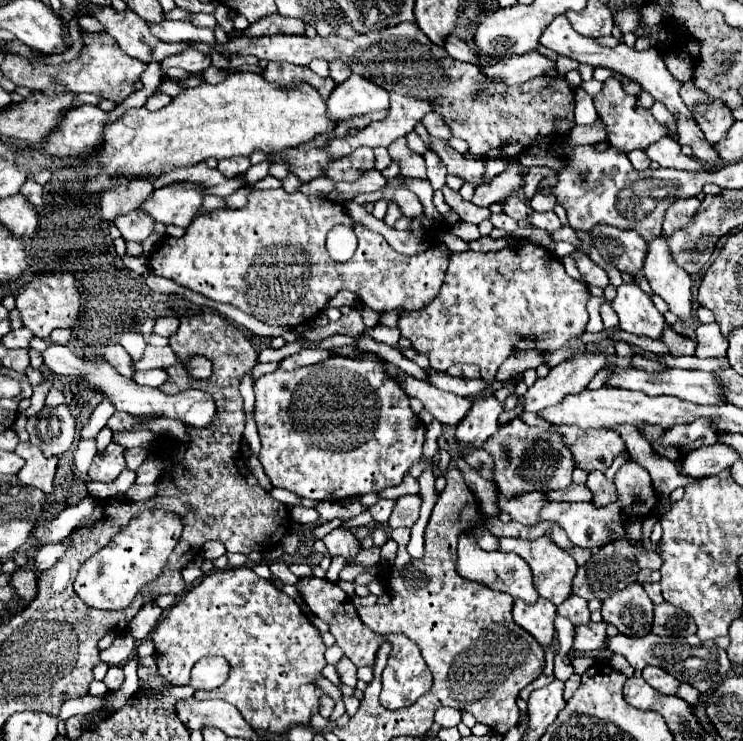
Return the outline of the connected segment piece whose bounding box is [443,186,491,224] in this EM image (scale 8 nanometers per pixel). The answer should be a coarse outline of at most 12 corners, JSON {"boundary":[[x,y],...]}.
{"boundary":[[443,186],[445,202],[465,222],[481,224],[491,214]]}

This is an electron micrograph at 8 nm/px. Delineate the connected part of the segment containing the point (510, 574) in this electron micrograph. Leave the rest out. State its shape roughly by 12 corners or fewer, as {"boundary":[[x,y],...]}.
{"boundary":[[459,536],[457,572],[535,604],[529,564]]}

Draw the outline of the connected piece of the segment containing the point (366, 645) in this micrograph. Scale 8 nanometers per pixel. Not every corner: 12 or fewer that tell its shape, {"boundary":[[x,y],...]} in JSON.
{"boundary":[[301,578],[309,610],[357,666],[373,666],[383,636],[333,582]]}

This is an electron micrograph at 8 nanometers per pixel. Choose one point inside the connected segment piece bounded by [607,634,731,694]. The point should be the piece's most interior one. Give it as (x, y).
(701, 664)

